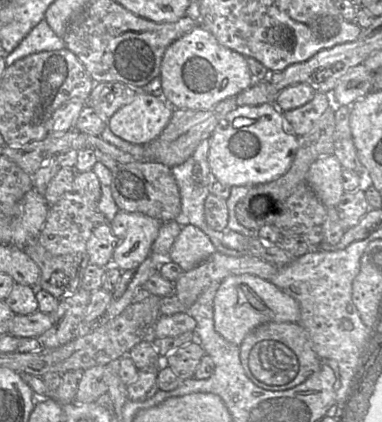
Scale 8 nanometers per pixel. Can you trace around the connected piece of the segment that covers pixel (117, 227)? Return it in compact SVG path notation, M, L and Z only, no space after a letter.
M119 210L110 223L116 237L112 260L121 271L139 265L151 253L161 222L138 212Z

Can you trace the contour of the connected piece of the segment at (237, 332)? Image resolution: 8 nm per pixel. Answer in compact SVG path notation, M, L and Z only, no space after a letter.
M251 274L231 275L221 281L214 297L215 330L227 341L241 345L246 335L267 322L298 322L300 307L289 294L269 280Z

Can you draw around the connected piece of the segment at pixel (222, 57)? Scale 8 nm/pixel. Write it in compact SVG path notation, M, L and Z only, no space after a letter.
M200 24L166 48L159 77L162 98L173 108L189 110L208 110L228 97L235 97L254 82L246 57L221 45Z

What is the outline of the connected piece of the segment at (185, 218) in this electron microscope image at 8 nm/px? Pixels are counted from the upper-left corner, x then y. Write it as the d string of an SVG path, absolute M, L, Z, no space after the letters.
M192 157L180 165L171 167L171 173L177 183L181 199L181 211L174 221L182 227L193 225L199 228L207 235L216 251L222 254L232 257L247 254L225 247L221 242L223 232L217 232L207 225L204 217L204 203L210 194L210 185L199 185L194 181Z

